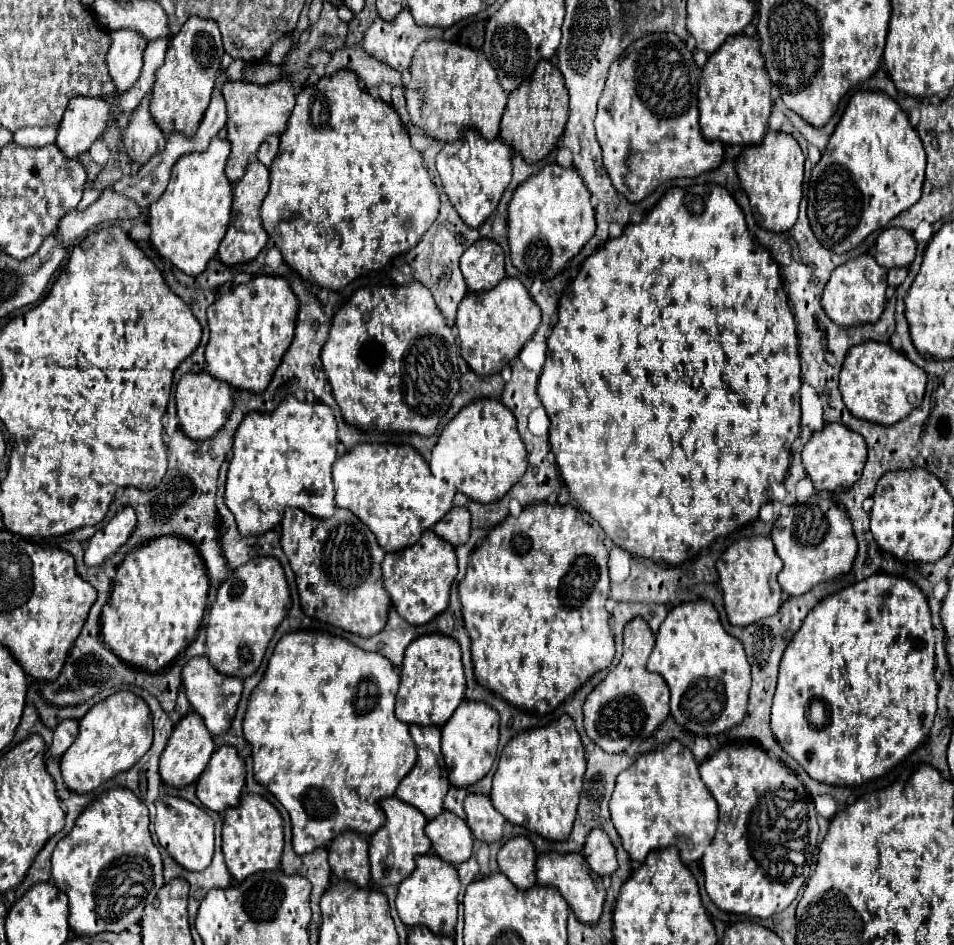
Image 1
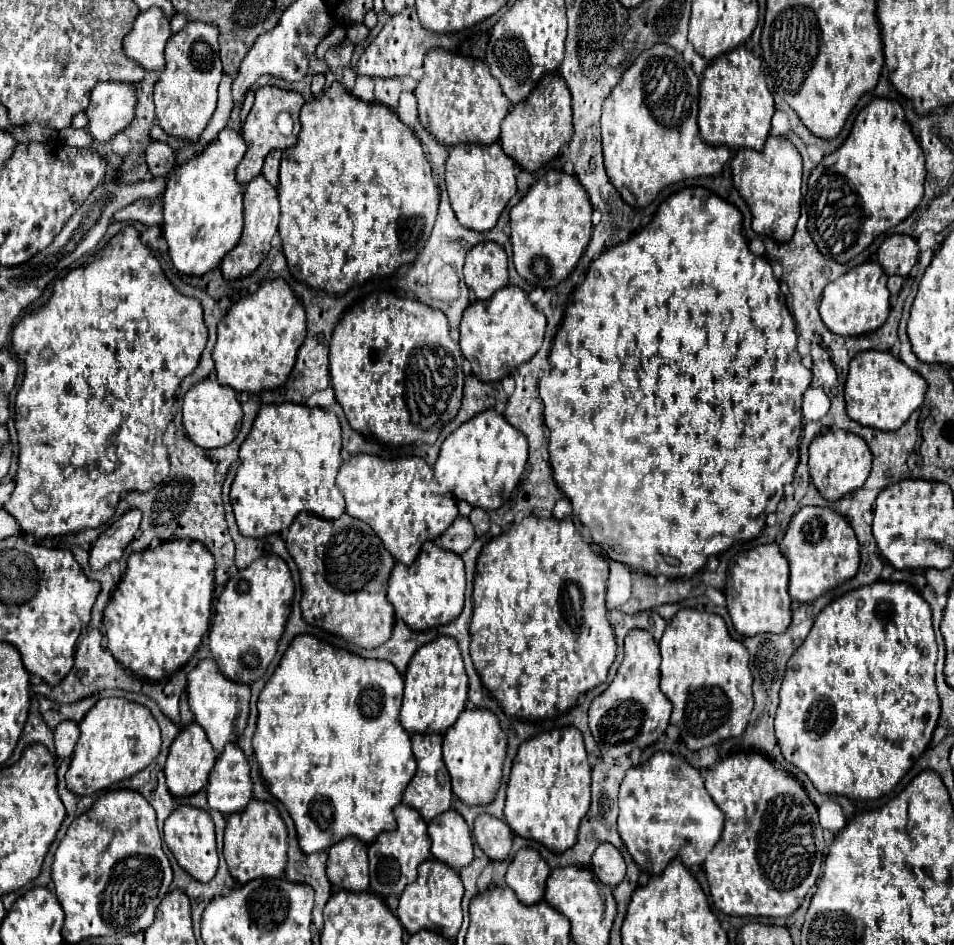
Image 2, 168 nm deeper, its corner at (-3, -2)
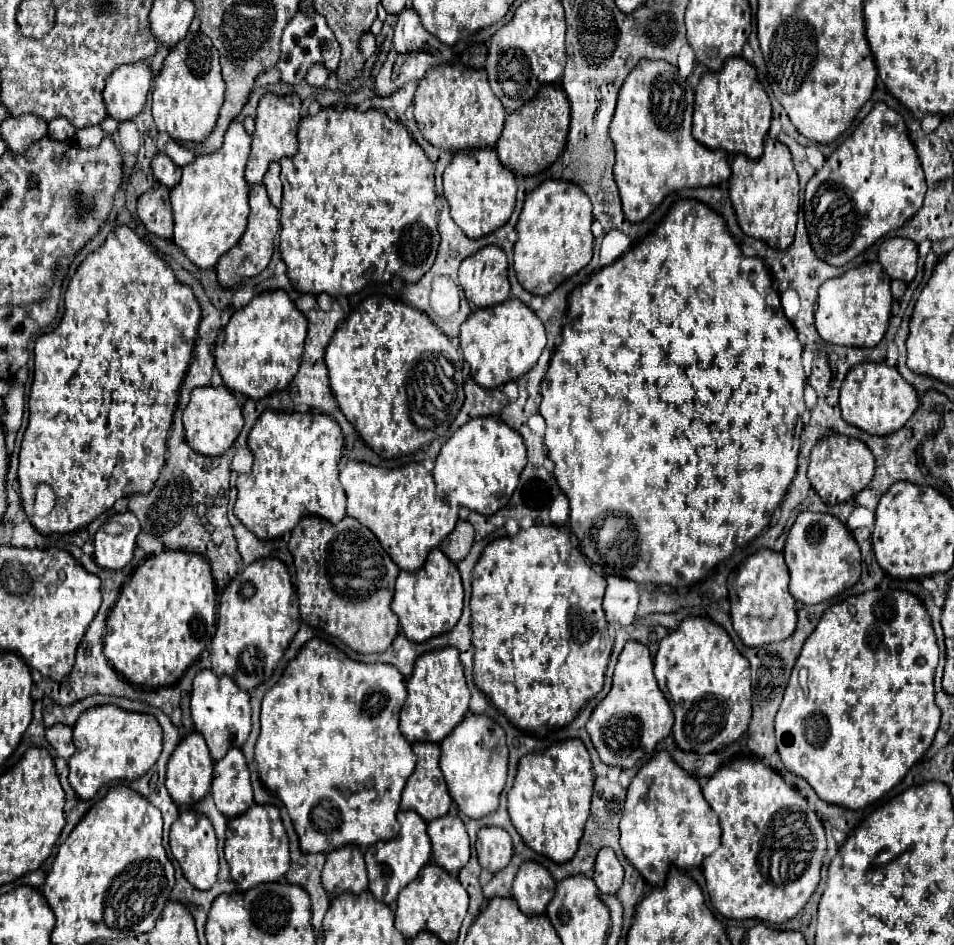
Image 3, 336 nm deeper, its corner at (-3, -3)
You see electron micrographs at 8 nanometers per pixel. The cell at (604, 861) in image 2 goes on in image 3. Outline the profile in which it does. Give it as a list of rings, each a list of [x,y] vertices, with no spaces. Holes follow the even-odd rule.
[[[602,848],[594,866],[594,882],[602,894],[616,894],[624,880],[624,868],[612,848]]]

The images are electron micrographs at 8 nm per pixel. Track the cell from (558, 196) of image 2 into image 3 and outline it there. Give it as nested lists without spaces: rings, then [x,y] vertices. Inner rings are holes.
[[[544,180],[534,188],[526,196],[516,224],[518,242],[514,244],[514,270],[518,282],[530,294],[546,296],[560,282],[580,272],[592,258],[592,222],[590,198],[576,184],[566,180]]]

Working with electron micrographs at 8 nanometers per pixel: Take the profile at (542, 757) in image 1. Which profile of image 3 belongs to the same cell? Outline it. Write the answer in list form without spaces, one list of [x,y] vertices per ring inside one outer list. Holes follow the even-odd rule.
[[[578,738],[556,742],[546,752],[520,758],[514,786],[508,792],[508,814],[526,846],[554,862],[566,862],[574,856],[590,814],[592,774],[590,754]]]

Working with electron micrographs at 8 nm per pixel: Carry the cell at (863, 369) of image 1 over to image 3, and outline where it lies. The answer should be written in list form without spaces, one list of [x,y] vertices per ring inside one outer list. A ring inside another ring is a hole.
[[[862,362],[848,372],[840,388],[840,408],[848,424],[868,434],[886,436],[900,430],[914,414],[918,408],[918,392],[900,376],[896,366],[888,366],[886,362]]]

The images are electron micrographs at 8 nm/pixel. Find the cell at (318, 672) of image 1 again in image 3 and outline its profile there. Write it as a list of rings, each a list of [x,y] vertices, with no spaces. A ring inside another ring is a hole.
[[[318,638],[308,640],[300,652],[296,654],[296,658],[292,658],[286,666],[286,670],[282,672],[280,680],[266,692],[264,700],[262,700],[262,732],[256,740],[256,764],[258,764],[258,772],[260,772],[260,780],[262,784],[274,792],[286,806],[296,834],[300,838],[300,848],[306,854],[314,854],[314,852],[332,852],[334,848],[340,848],[342,844],[354,844],[354,846],[372,846],[378,840],[390,840],[390,836],[398,836],[398,820],[396,820],[396,812],[400,808],[400,796],[402,790],[406,786],[408,776],[414,772],[416,766],[416,756],[410,748],[410,742],[402,736],[402,732],[398,730],[398,716],[400,710],[406,702],[406,682],[402,678],[402,674],[398,672],[398,668],[394,668],[392,664],[364,664],[364,662],[356,662],[350,660],[342,650],[338,650],[336,646],[322,642]]]

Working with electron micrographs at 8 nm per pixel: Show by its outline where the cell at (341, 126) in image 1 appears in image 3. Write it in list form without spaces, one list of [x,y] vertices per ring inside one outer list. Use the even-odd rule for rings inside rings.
[[[320,108],[318,114],[300,120],[298,152],[292,158],[282,158],[280,166],[284,184],[280,254],[298,292],[350,296],[368,282],[388,282],[394,276],[418,282],[434,264],[438,250],[434,164],[400,120],[392,120],[376,108]]]

